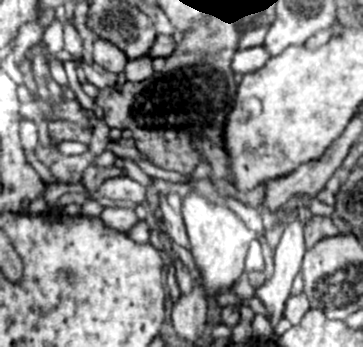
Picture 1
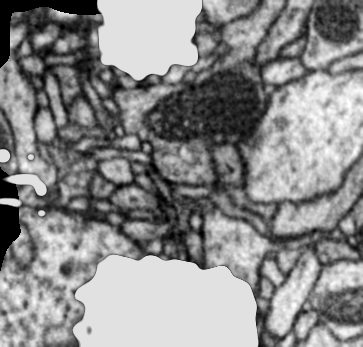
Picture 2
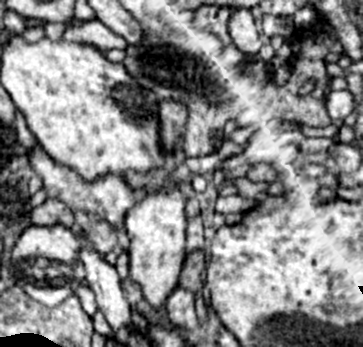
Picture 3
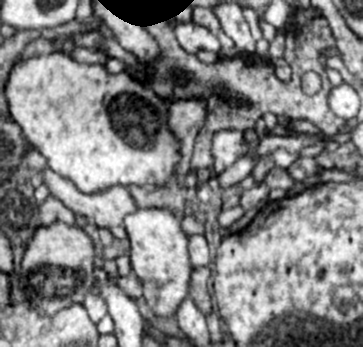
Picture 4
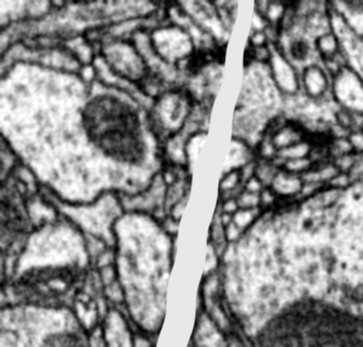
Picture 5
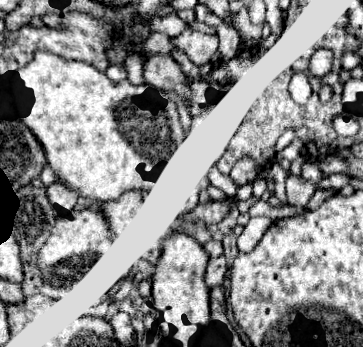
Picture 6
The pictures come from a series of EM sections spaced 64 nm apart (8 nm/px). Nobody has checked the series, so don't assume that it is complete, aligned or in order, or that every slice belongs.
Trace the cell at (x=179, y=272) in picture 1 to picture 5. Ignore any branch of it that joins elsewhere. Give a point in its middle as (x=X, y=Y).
(x=211, y=304)

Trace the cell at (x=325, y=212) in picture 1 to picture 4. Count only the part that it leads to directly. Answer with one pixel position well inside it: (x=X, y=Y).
(x=159, y=260)

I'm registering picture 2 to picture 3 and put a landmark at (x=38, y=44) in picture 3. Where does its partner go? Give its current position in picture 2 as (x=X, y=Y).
(x=346, y=79)

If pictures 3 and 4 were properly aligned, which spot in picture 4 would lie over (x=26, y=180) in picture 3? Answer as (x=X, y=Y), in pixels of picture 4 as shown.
(x=25, y=182)

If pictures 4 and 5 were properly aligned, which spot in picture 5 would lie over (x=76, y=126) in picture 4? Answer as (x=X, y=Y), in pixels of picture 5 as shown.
(x=53, y=131)

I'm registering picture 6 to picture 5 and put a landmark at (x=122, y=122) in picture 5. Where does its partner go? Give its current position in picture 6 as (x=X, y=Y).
(x=152, y=120)

